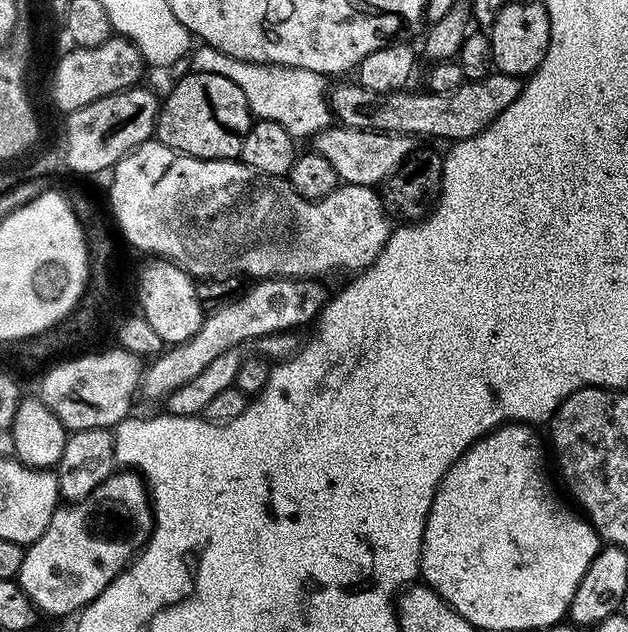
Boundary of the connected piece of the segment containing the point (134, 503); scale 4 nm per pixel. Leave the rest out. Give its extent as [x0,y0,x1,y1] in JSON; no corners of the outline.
[18,470,153,616]

